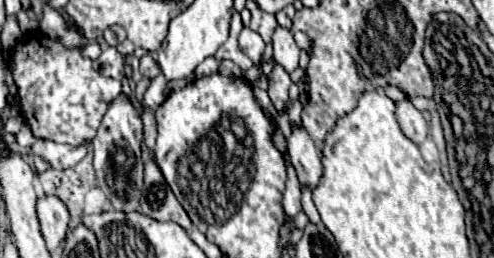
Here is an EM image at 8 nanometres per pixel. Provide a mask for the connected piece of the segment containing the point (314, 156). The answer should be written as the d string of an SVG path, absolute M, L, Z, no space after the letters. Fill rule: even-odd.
M291 125L291 135L287 137L287 149L293 167L297 169L299 181L313 189L323 175L321 153L303 125Z

